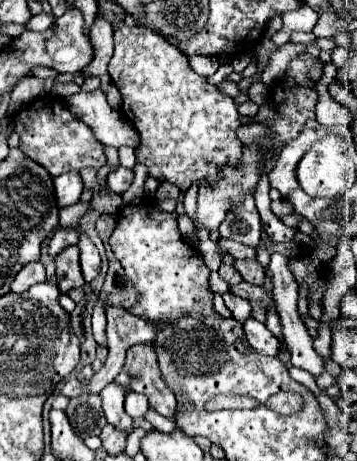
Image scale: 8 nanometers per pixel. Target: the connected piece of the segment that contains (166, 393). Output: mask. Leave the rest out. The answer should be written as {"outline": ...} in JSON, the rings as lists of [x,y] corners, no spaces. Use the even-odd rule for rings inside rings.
{"outline":[[[153,344],[131,346],[127,350],[123,370],[131,378],[131,390],[137,394],[145,394],[153,410],[171,418],[171,414],[175,412],[175,394],[159,374],[157,354]]]}

